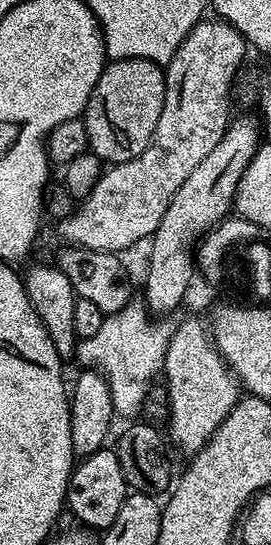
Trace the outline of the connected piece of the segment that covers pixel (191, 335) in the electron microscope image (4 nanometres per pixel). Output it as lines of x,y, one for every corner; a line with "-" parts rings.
185,320
173,328
173,337
165,355
163,380
167,385
168,439
179,451
196,454
213,432
219,430
239,399
237,378
226,366
225,359
217,353
217,345
206,321
204,324
201,320

